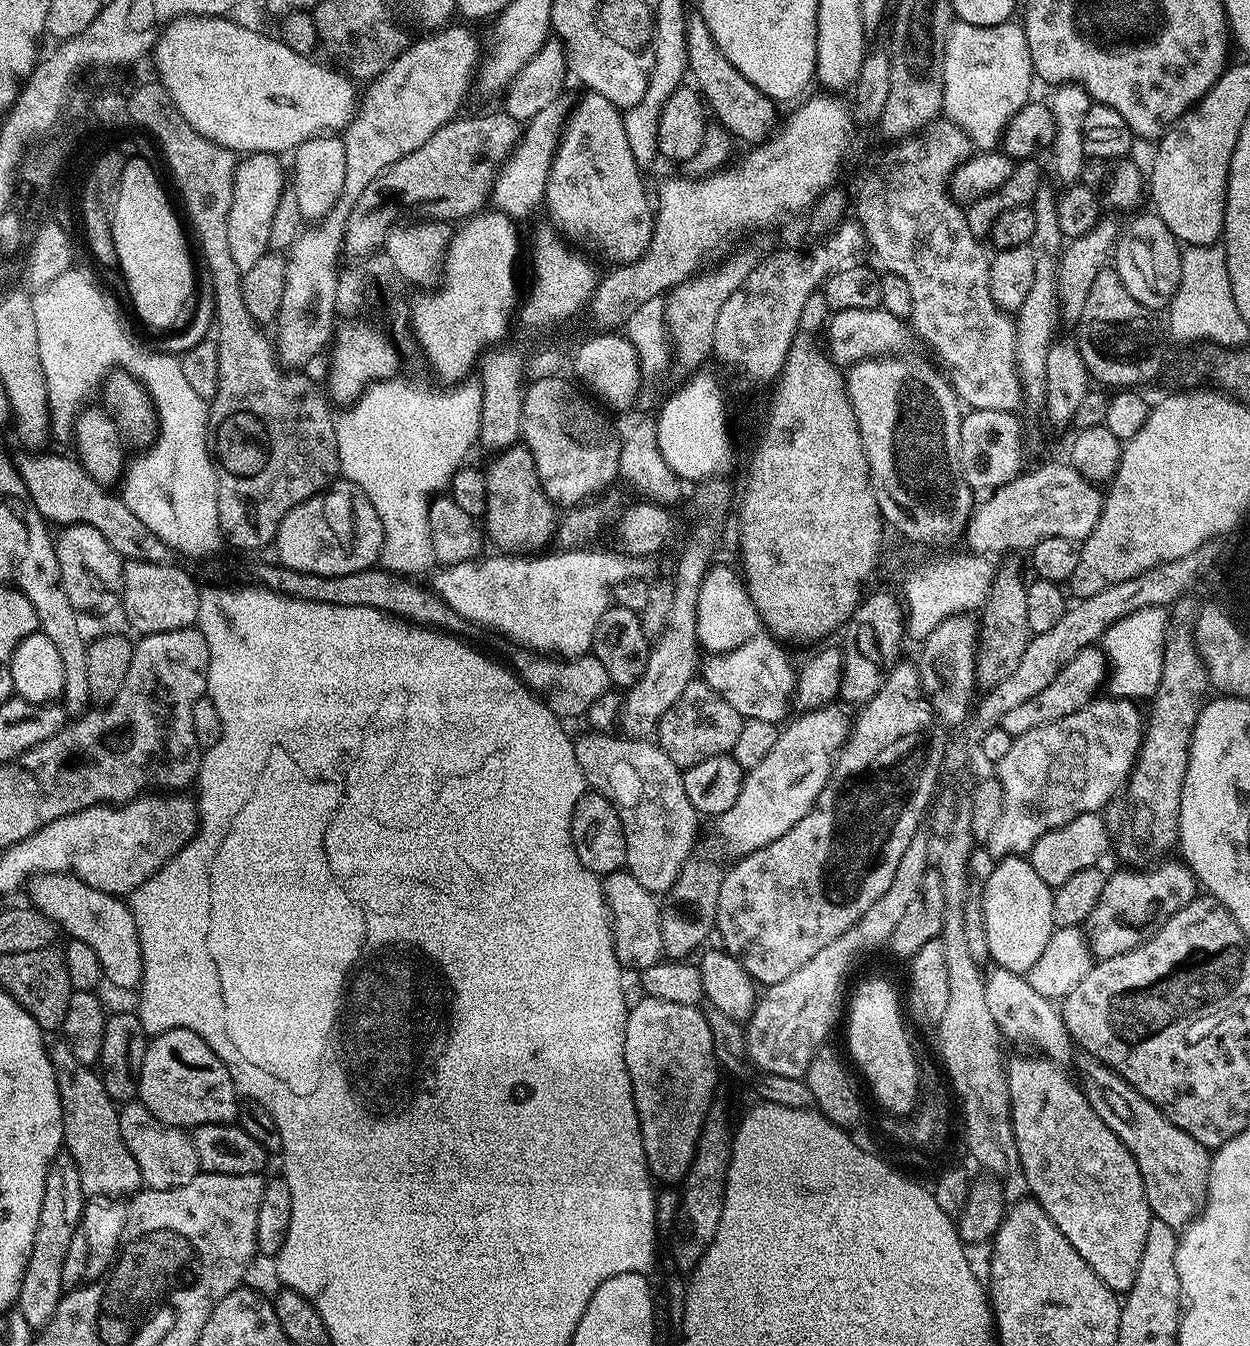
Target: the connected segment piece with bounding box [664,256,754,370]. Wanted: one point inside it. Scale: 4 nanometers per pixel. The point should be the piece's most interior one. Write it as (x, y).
(692, 308)

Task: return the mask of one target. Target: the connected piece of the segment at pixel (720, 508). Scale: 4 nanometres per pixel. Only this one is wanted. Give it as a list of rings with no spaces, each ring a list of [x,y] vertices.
[[[713,478],[707,482],[700,482],[695,485],[696,493],[692,496],[692,504],[696,507],[696,516],[700,520],[704,520],[692,532],[692,537],[684,544],[684,549],[680,552],[680,561],[676,564],[676,577],[670,580],[670,593],[672,596],[671,608],[669,610],[669,618],[665,628],[659,637],[654,640],[648,653],[648,661],[646,662],[646,670],[636,679],[636,683],[627,689],[626,695],[622,700],[620,709],[620,719],[618,728],[625,737],[628,738],[648,738],[656,731],[656,725],[660,723],[662,714],[666,714],[666,710],[670,710],[670,706],[674,706],[674,702],[678,702],[678,698],[682,698],[682,690],[686,690],[686,686],[690,686],[692,680],[698,676],[698,660],[696,664],[696,652],[698,653],[698,645],[696,643],[696,611],[698,610],[698,590],[702,586],[702,578],[707,574],[710,567],[710,559],[708,560],[708,551],[716,544],[716,527],[720,524],[720,519],[728,512],[728,507],[733,507],[734,496],[732,500],[732,488],[720,478]]]

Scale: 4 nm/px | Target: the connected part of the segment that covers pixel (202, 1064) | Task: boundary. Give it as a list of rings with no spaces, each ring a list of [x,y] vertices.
[[[166,1030],[160,1036],[151,1037],[148,1049],[142,1058],[139,1103],[149,1108],[163,1124],[191,1130],[198,1124],[230,1124],[238,1116],[238,1093],[228,1073],[228,1067],[221,1062],[218,1054],[190,1030]]]

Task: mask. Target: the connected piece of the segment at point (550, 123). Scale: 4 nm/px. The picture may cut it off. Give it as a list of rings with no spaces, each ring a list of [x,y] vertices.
[[[557,102],[546,106],[546,110],[538,110],[538,114],[534,114],[534,118],[527,121],[526,127],[521,131],[520,141],[514,151],[508,153],[508,159],[499,165],[490,195],[490,204],[495,211],[521,218],[520,216],[528,216],[536,207],[539,209],[543,205],[548,171],[552,168],[556,146],[564,131],[566,108],[562,105],[563,103]]]

